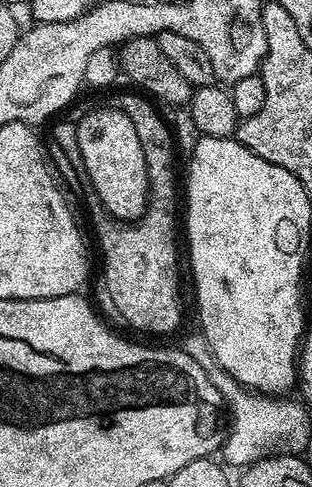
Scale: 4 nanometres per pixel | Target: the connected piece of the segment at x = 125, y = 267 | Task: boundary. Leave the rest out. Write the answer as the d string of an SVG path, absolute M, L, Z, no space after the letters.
M132 93L136 95L124 95L121 97L120 100L118 100L118 106L121 111L125 111L127 115L130 117L130 121L134 123L134 129L138 131L138 141L142 145L142 153L146 157L146 173L148 174L148 208L144 211L144 215L135 221L121 221L113 217L108 210L105 209L103 205L99 201L92 201L92 204L89 205L88 211L90 214L92 214L92 227L94 230L96 230L96 243L98 246L100 246L100 251L102 254L104 254L104 287L106 290L108 290L108 299L110 302L112 302L112 307L114 310L117 311L118 314L121 315L122 318L125 319L126 322L129 323L130 326L133 327L136 331L149 331L152 335L164 335L167 333L167 331L172 331L175 329L176 326L180 323L180 275L178 272L176 272L176 151L174 148L172 148L172 131L170 128L167 127L166 124L164 124L164 119L162 116L159 115L158 112L156 112L157 104L153 102L151 98L145 97L143 94L140 93Z

